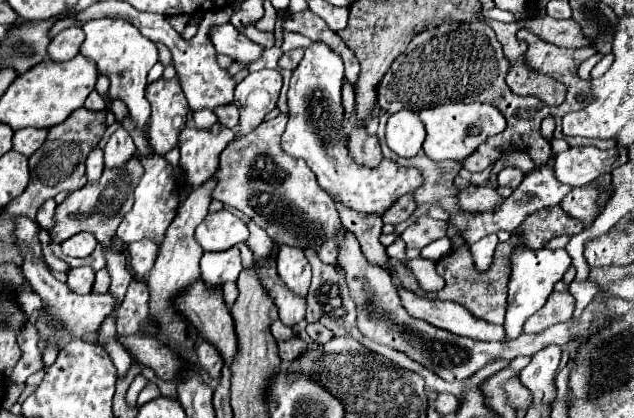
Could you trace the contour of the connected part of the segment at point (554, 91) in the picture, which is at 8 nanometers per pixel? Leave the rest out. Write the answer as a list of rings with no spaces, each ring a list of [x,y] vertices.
[[[511,64],[507,86],[519,96],[537,96],[549,106],[559,106],[565,100],[567,88],[551,76],[537,74],[527,64]]]

